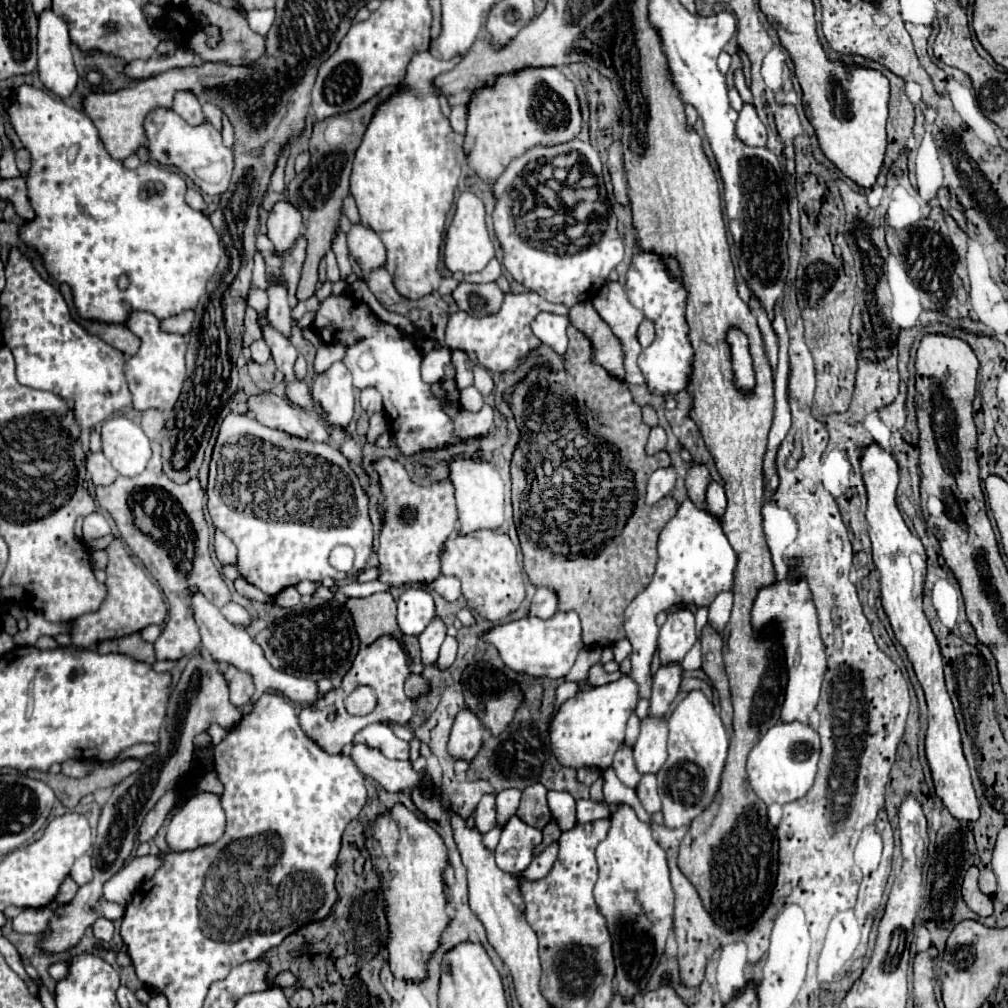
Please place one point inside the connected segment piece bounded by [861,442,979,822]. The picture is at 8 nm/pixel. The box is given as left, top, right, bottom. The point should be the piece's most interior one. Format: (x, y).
(893, 543)

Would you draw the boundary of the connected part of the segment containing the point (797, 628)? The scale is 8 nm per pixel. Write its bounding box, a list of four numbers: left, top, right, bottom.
[751,572,825,724]

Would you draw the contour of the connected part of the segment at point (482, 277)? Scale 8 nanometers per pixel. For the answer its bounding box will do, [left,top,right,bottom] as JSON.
[463,258,501,282]

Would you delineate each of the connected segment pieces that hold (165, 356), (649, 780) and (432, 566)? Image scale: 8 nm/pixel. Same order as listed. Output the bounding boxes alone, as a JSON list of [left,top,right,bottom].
[[125,312,187,412],[637,774,661,814],[375,458,457,588]]

